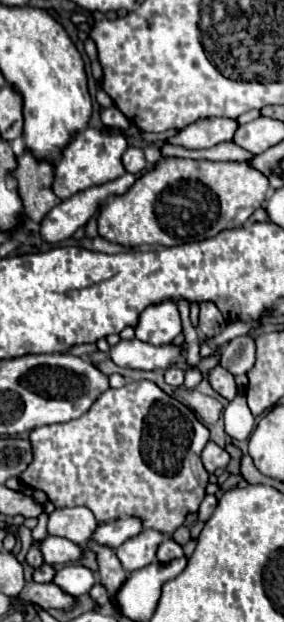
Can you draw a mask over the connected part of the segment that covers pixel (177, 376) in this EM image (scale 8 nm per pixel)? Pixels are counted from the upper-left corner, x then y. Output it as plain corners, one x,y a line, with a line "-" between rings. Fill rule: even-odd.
171,367
171,369
167,369
165,371
165,381
169,383
169,385
173,385
173,387
181,387
183,385
183,369
179,369
179,367

